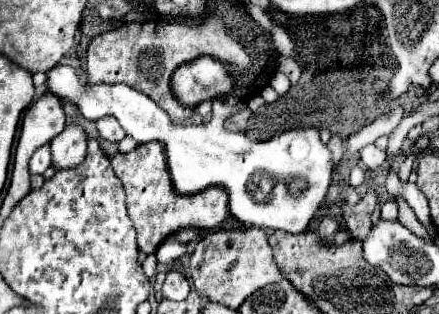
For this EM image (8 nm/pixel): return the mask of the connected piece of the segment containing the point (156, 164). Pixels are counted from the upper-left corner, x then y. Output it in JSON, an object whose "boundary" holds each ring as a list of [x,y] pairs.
{"boundary":[[[159,142],[139,144],[129,154],[115,154],[111,166],[127,192],[127,210],[133,226],[137,230],[139,250],[153,254],[157,246],[179,228],[199,228],[213,230],[229,214],[229,196],[221,186],[209,186],[197,194],[179,194],[173,188],[165,150]]]}

